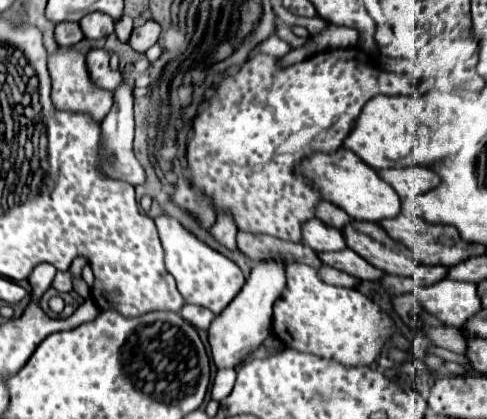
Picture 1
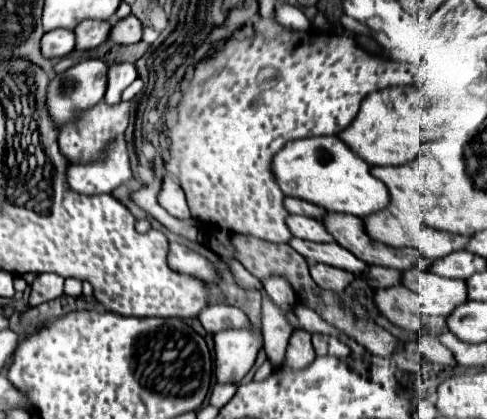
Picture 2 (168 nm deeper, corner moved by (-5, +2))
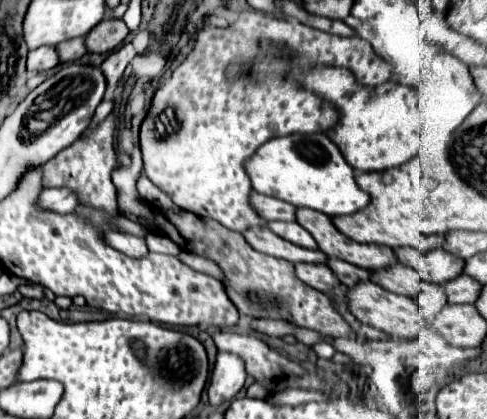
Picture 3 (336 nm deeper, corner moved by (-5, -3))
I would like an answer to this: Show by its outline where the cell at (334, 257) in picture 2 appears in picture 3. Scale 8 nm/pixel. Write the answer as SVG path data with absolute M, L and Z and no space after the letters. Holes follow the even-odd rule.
M259 226L247 228L243 232L243 236L257 252L277 256L277 258L283 258L289 262L321 262L323 264L327 260L327 256L321 254L319 250L307 250L301 246L295 246L295 244L279 238L277 234L269 232L267 228L259 228Z

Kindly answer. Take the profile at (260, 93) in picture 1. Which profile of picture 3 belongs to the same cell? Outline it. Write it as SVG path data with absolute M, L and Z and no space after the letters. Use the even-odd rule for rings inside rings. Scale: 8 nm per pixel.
M241 12L237 22L227 28L203 24L193 38L193 50L171 76L159 84L151 108L141 122L139 146L143 172L159 190L171 196L173 204L197 216L213 218L237 232L251 226L265 226L265 220L249 206L251 180L245 174L243 160L271 138L325 132L339 120L331 104L325 104L319 96L313 96L313 92L285 78L289 60L263 58L257 40L287 44L297 54L295 60L303 66L329 64L349 68L355 72L357 82L367 86L377 86L393 78L391 66L373 52L367 40L327 34L295 18L277 20L263 12ZM253 58L261 58L261 62L255 64L257 80L225 80L225 66L229 62Z

